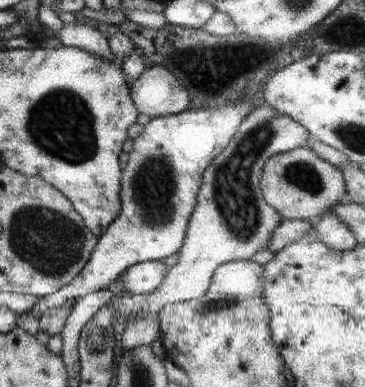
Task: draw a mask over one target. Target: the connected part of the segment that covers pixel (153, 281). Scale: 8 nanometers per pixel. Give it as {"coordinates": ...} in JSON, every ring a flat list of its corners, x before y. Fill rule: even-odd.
{"coordinates":[[159,261,140,262,128,267,121,274,124,275,122,284,127,294,150,294,157,286,160,286,167,273,166,268,168,267]]}

